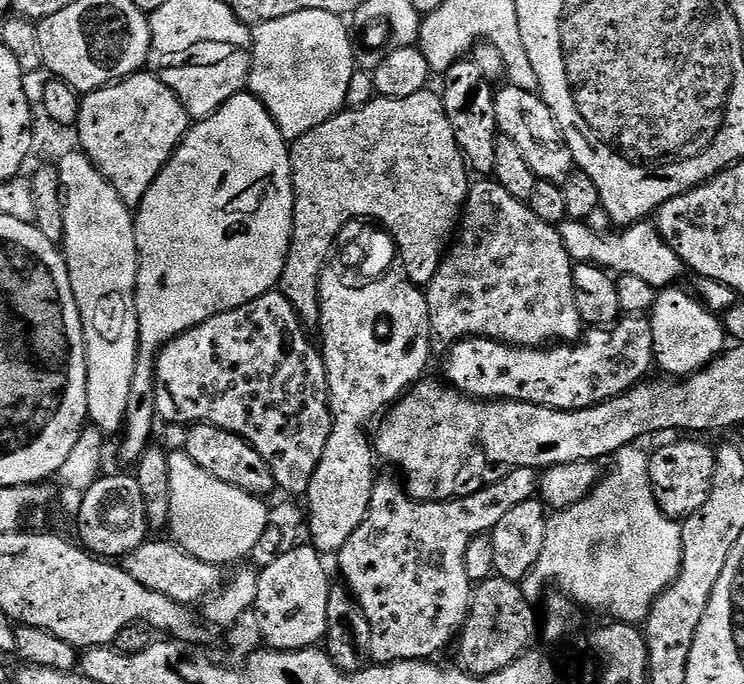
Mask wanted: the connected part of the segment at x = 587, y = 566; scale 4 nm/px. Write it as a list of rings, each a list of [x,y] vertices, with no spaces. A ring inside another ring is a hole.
[[[631,444],[616,453],[614,457],[614,463],[616,465],[612,468],[612,473],[605,475],[601,479],[600,483],[593,489],[591,495],[586,499],[580,500],[576,503],[571,510],[565,511],[563,514],[551,521],[548,529],[548,537],[544,543],[544,549],[542,554],[538,558],[538,562],[530,569],[527,574],[527,583],[532,583],[536,588],[544,588],[551,580],[556,580],[559,576],[568,576],[572,572],[572,592],[570,596],[577,605],[585,604],[588,608],[605,608],[609,612],[610,617],[615,618],[617,621],[630,625],[643,625],[647,621],[652,605],[656,603],[660,595],[666,591],[677,579],[680,577],[680,569],[684,567],[684,529],[675,520],[671,520],[665,512],[660,509],[658,502],[654,498],[654,490],[652,489],[652,483],[650,482],[650,474],[648,473],[648,457],[647,451],[643,452],[640,446]]]

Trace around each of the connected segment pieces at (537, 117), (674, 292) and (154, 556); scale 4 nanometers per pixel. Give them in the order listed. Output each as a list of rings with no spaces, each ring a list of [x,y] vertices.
[[[515,86],[501,87],[496,92],[496,117],[500,132],[514,138],[518,150],[522,150],[522,156],[526,158],[526,162],[530,162],[537,180],[548,180],[562,186],[571,178],[574,171],[572,151],[550,106],[546,106],[541,96]]]
[[[680,286],[665,288],[657,295],[650,319],[654,334],[654,364],[669,377],[693,376],[725,351],[726,333],[721,317],[710,312],[692,292],[683,292]]]
[[[168,538],[149,539],[142,546],[138,546],[138,550],[123,557],[122,567],[150,590],[166,594],[166,598],[185,606],[196,606],[199,600],[200,604],[215,597],[226,584],[225,569],[221,565],[202,562],[202,558],[194,558],[179,544]]]

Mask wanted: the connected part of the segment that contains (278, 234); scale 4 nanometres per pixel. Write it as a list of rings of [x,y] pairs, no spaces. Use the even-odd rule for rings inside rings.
[[[241,94],[230,98],[212,116],[197,120],[188,129],[183,142],[176,148],[176,153],[168,159],[168,165],[161,170],[158,178],[142,198],[138,211],[135,213],[136,245],[140,251],[140,273],[136,283],[136,309],[138,310],[138,330],[140,331],[140,349],[138,362],[134,366],[134,383],[130,392],[140,396],[156,390],[156,360],[160,351],[178,334],[206,322],[220,312],[229,312],[232,308],[240,308],[244,304],[265,296],[280,283],[280,275],[286,266],[288,247],[292,241],[292,215],[296,213],[296,192],[292,188],[292,153],[289,141],[285,140],[282,130],[274,122],[262,101],[251,94]]]

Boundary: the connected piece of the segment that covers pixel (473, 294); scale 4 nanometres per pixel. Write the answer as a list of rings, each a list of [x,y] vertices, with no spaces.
[[[480,178],[477,181],[477,184],[475,181],[468,189],[468,199],[464,202],[463,216],[459,221],[454,243],[447,249],[444,261],[440,263],[438,274],[426,288],[435,343],[437,345],[448,344],[447,346],[455,346],[462,340],[483,338],[486,340],[498,340],[502,344],[515,344],[517,348],[543,348],[555,345],[557,342],[579,341],[585,335],[586,325],[576,301],[574,261],[570,258],[570,254],[562,242],[559,227],[542,222],[542,218],[538,218],[538,214],[534,214],[534,210],[527,202],[514,198],[514,194],[510,194],[510,190],[503,188],[495,178]]]

